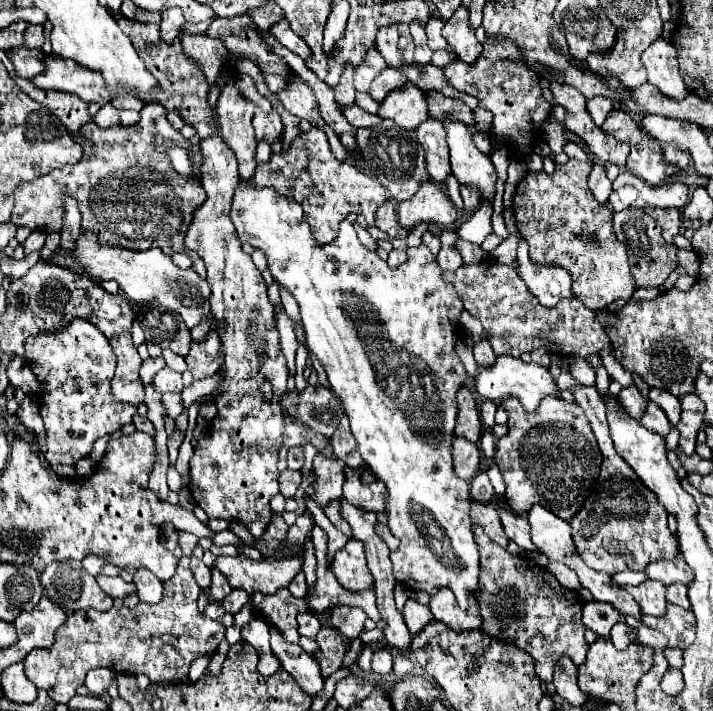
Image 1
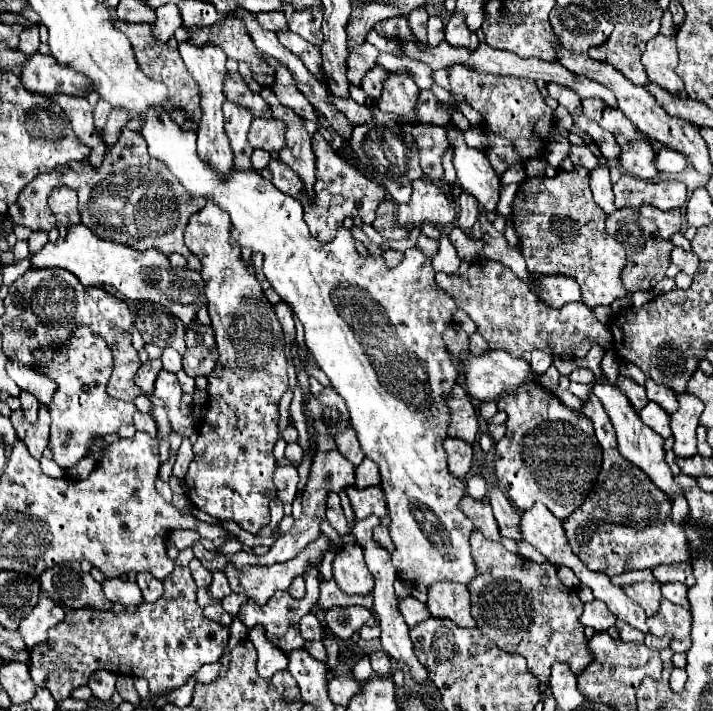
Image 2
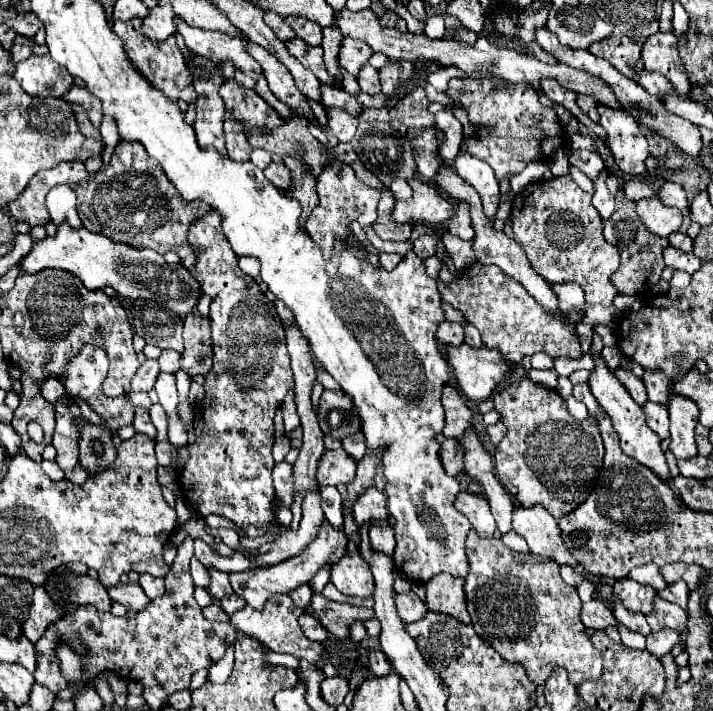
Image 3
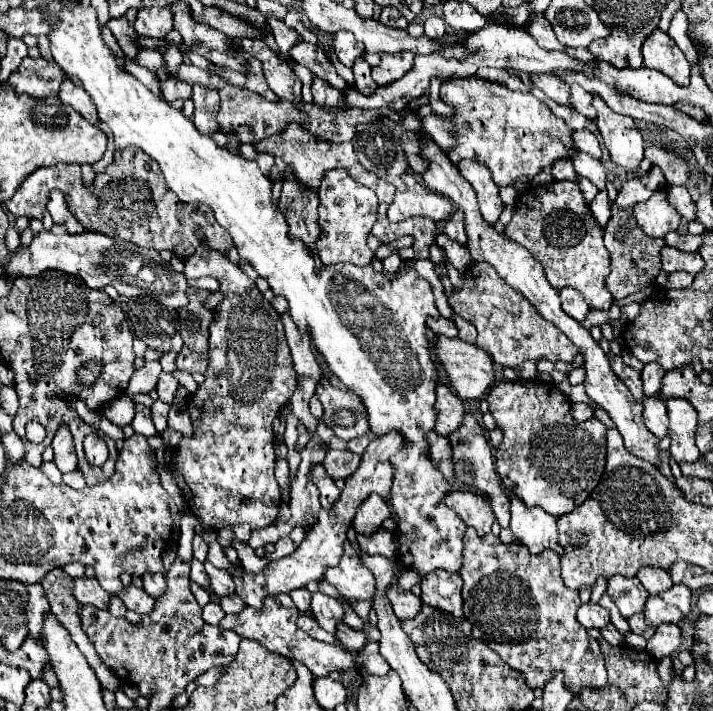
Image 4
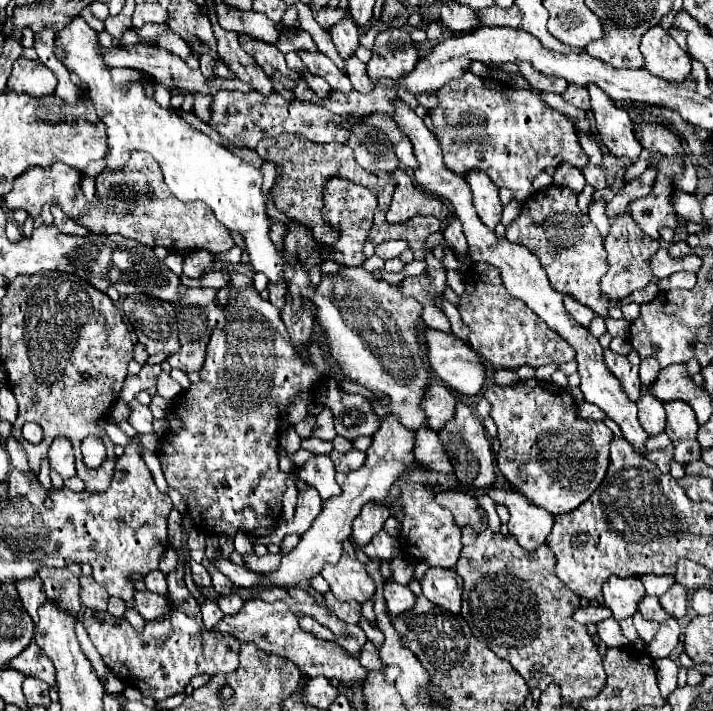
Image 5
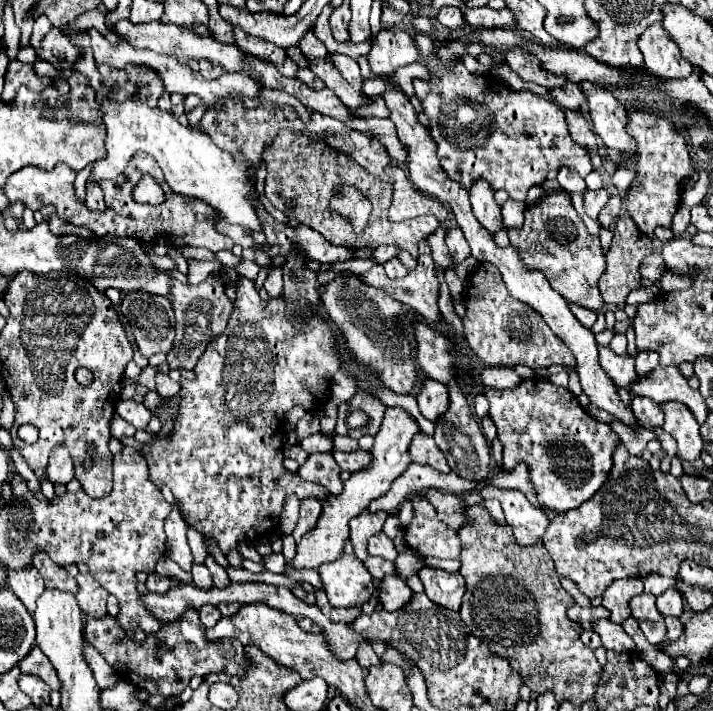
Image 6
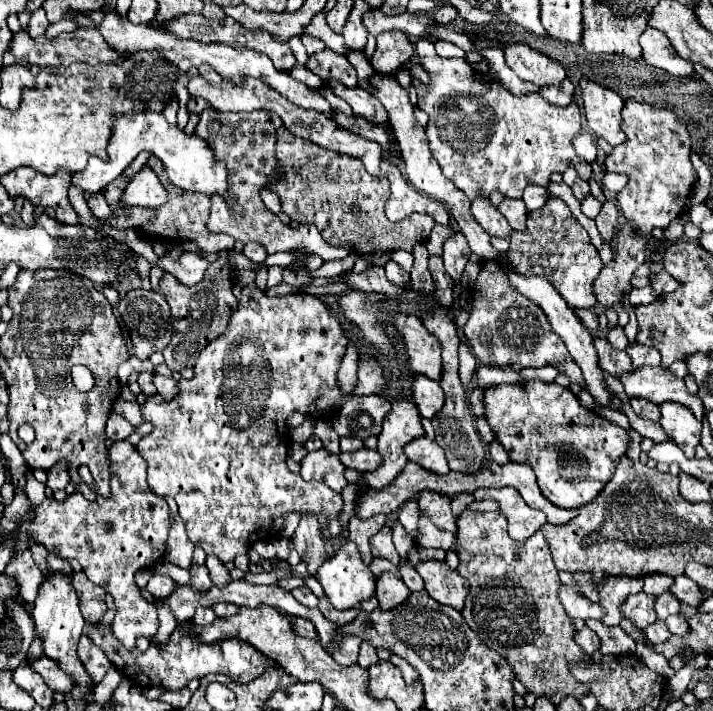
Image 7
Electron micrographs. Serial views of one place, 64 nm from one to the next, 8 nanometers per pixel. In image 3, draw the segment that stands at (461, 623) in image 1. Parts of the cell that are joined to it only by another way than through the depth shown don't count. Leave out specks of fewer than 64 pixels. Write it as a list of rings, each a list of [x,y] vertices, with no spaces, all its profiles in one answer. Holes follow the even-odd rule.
[[[436,574],[426,584],[426,606],[428,610],[444,612],[450,616],[456,616],[460,622],[470,622],[470,616],[466,612],[466,600],[464,600],[464,580],[450,576],[450,574]]]

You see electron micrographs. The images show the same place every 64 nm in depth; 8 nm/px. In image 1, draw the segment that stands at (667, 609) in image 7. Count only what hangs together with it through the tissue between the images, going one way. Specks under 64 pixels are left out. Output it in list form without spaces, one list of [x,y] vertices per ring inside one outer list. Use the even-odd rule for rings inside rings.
[[[670,584],[666,586],[666,600],[672,604],[678,604],[682,608],[690,608],[690,600],[688,600],[688,588],[684,584]]]

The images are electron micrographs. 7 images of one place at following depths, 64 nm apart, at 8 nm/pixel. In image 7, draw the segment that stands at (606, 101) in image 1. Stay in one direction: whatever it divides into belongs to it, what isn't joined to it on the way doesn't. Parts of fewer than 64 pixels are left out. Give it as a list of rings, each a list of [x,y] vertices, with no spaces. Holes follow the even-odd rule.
[[[566,78],[560,86],[544,86],[540,88],[540,96],[554,104],[554,106],[564,106],[564,104],[570,104],[574,100],[574,84]]]

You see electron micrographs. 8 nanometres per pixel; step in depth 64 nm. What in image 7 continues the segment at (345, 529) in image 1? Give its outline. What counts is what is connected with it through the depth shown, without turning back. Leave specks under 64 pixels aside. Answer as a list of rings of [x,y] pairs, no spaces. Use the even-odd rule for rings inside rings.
[[[326,448],[308,452],[304,460],[300,462],[302,470],[300,476],[304,480],[316,480],[330,486],[334,492],[342,492],[348,486],[348,480],[344,478],[344,464],[338,456],[330,454]]]

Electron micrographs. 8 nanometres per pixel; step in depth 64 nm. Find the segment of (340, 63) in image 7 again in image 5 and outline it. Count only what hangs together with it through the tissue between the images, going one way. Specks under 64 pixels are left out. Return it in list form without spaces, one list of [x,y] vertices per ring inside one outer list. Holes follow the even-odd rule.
[[[352,56],[352,58],[346,58],[344,64],[346,64],[346,74],[348,74],[356,92],[364,94],[364,92],[370,92],[374,88],[368,74],[366,74],[366,64],[364,62],[360,62],[356,56]]]

